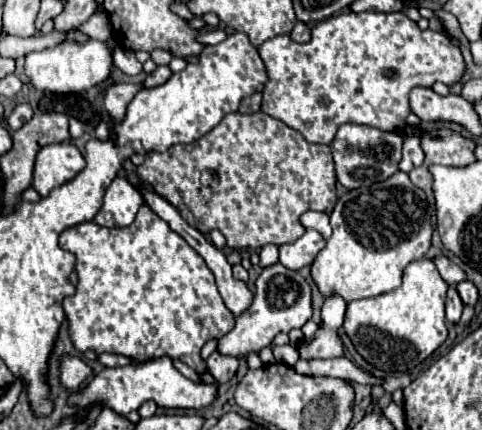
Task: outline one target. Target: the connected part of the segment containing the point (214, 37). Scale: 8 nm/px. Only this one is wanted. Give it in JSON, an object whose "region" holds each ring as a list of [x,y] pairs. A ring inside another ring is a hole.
{"region":[[[210,31],[210,33],[202,33],[197,37],[197,40],[204,45],[216,45],[220,41],[226,39],[224,31]]]}

